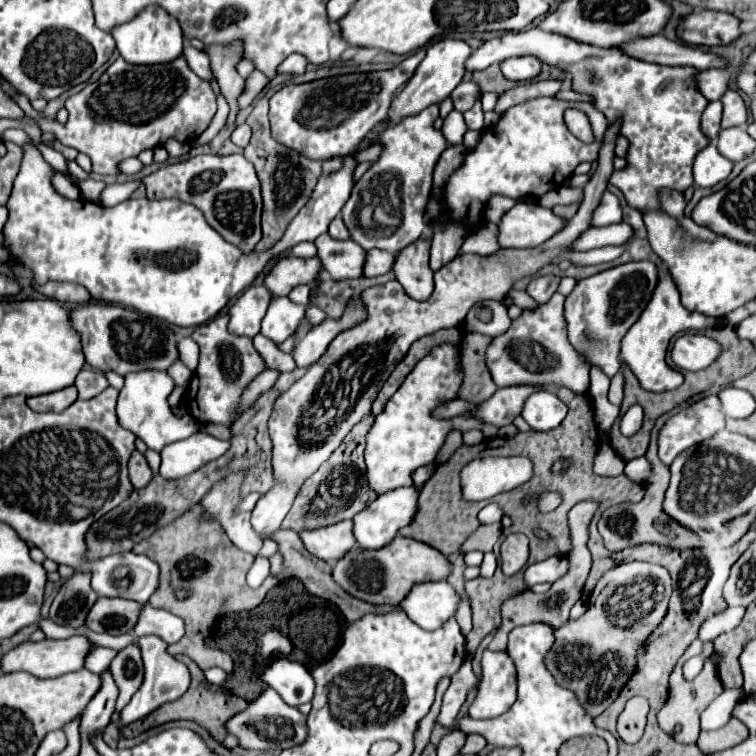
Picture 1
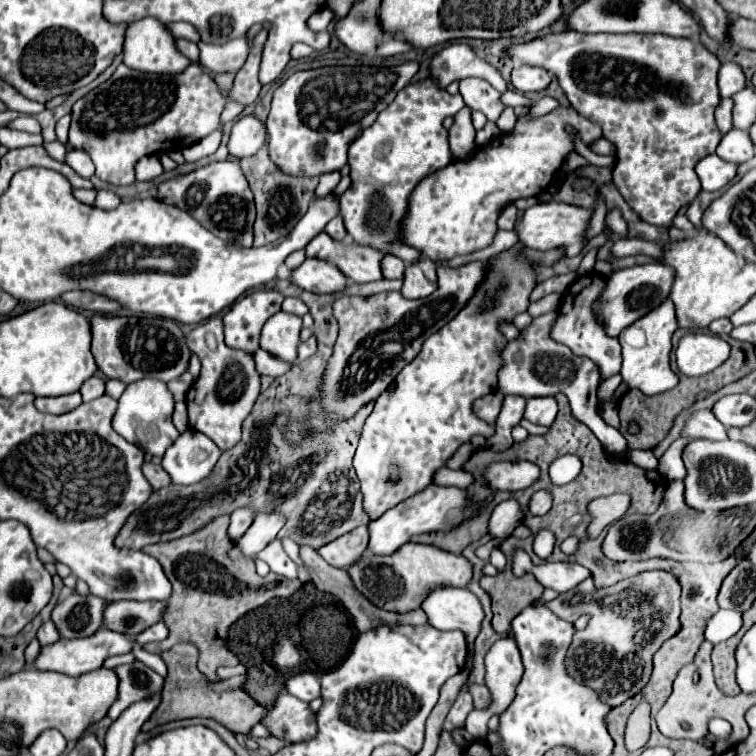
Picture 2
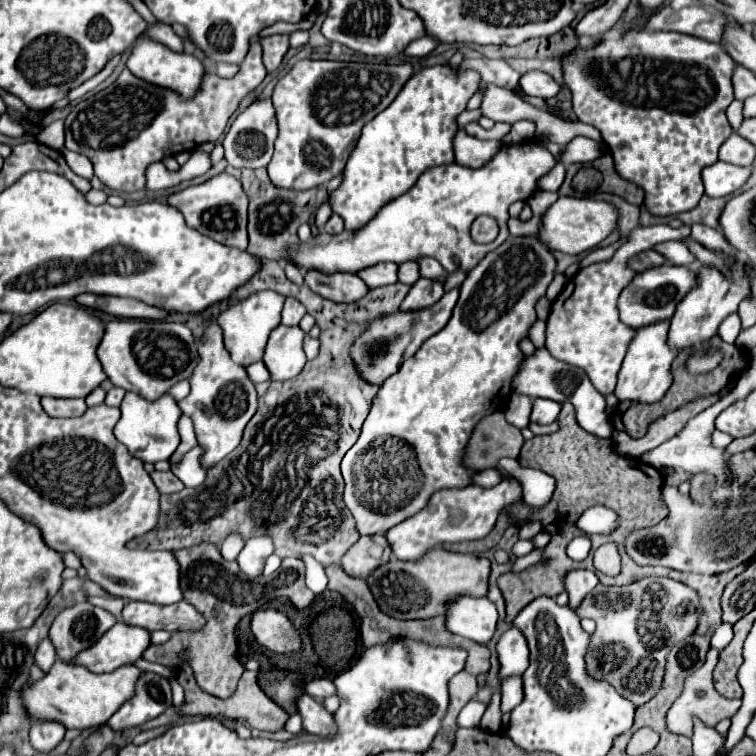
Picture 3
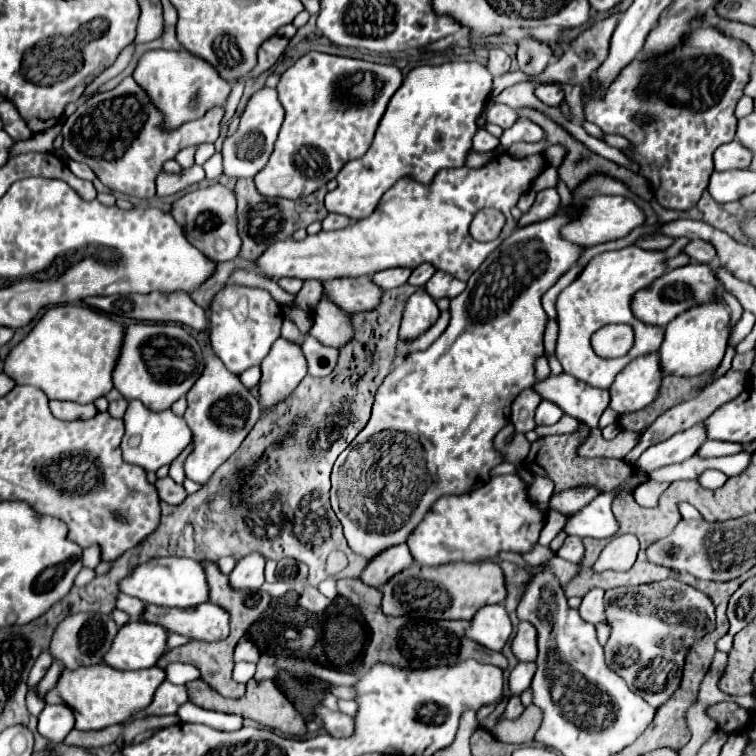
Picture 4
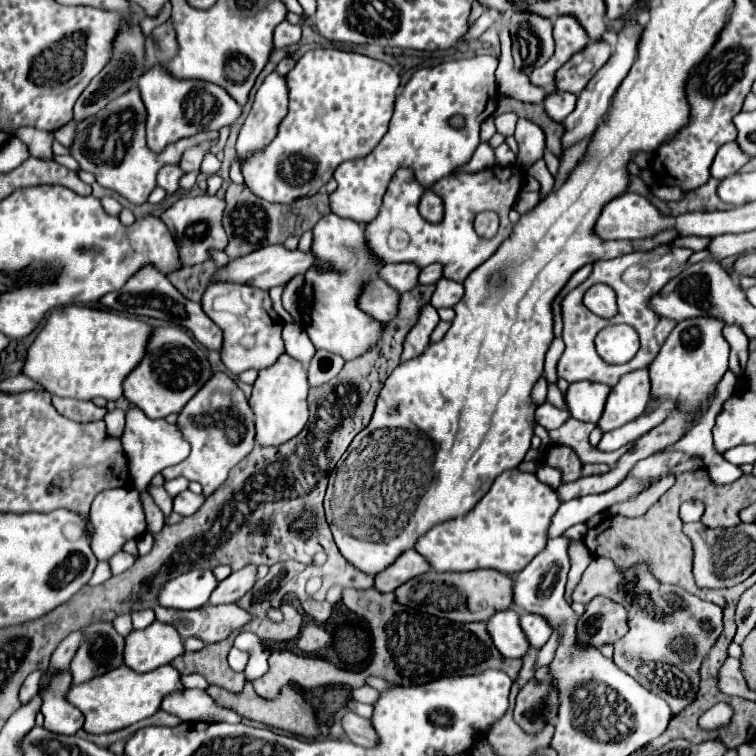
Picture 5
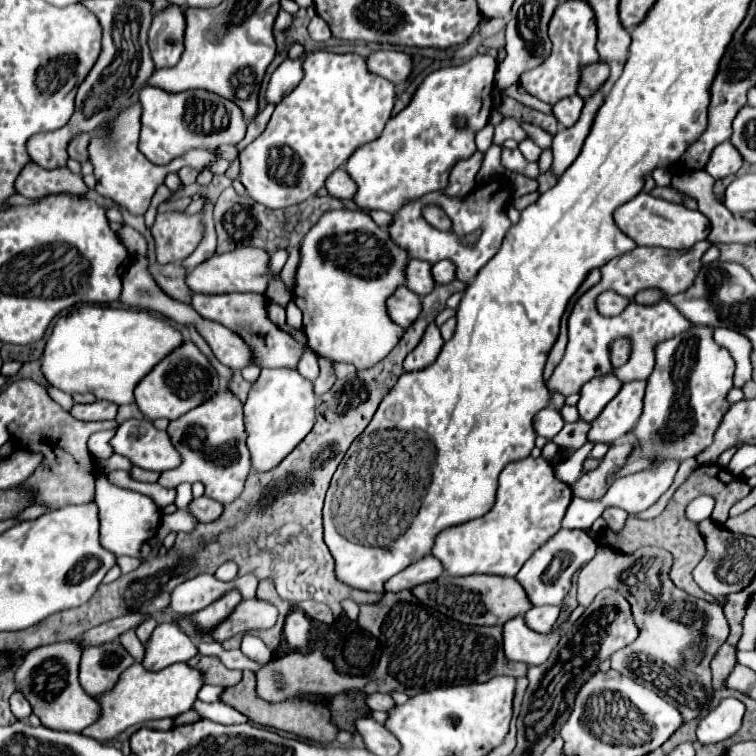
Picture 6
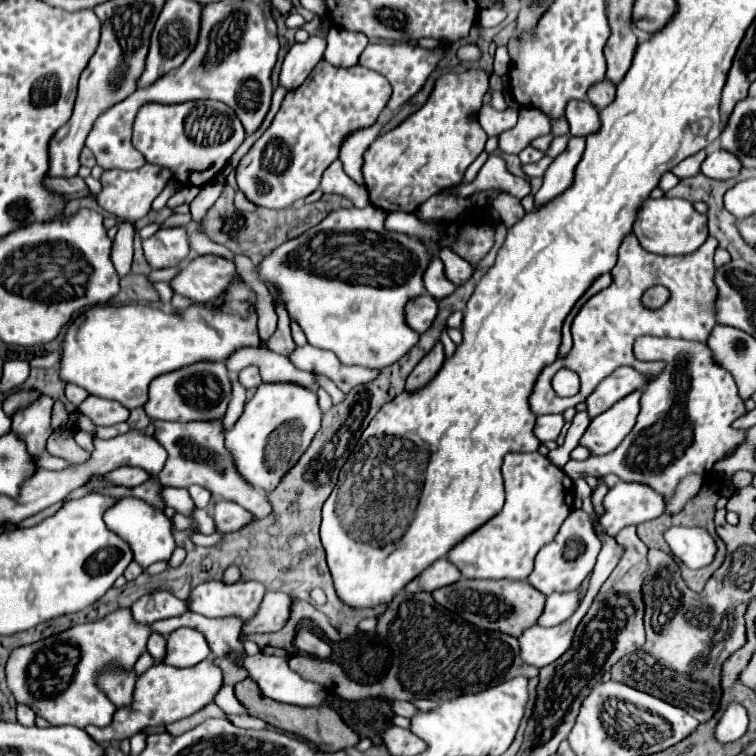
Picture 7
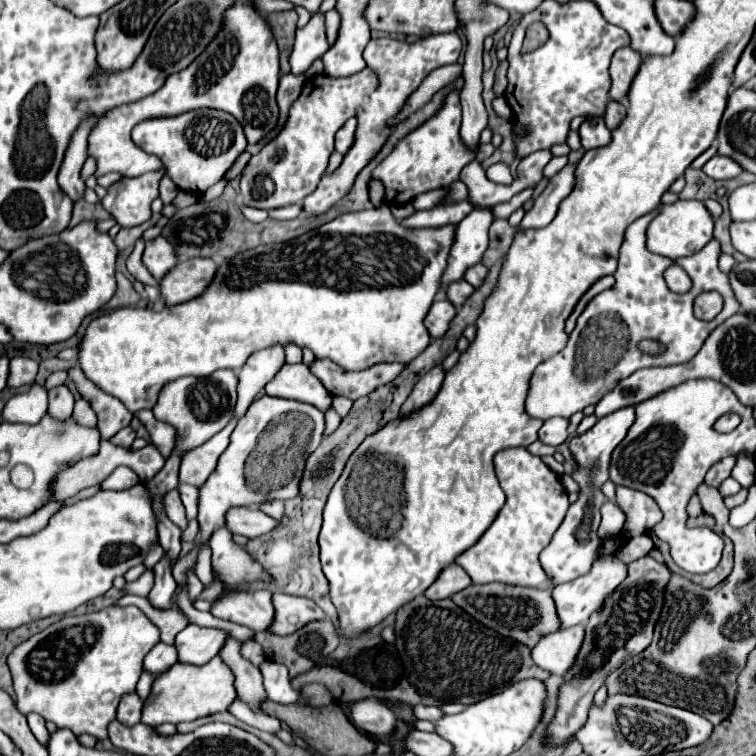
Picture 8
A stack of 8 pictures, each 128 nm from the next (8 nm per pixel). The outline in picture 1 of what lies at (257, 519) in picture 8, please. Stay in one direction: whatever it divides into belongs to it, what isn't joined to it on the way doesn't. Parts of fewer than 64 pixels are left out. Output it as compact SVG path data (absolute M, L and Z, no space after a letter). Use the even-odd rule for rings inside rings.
M138 450L132 454L128 468L130 468L130 480L132 480L134 488L144 488L144 484L148 484L148 480L152 480L152 476L154 476L146 458Z

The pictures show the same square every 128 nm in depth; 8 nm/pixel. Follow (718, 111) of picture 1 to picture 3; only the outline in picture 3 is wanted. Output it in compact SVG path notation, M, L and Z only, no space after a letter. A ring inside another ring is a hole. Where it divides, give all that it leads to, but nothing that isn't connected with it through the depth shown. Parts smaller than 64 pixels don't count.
M734 100L734 102L728 106L726 116L728 116L730 126L732 126L734 130L738 130L738 128L740 128L740 124L742 124L742 120L744 120L744 102Z

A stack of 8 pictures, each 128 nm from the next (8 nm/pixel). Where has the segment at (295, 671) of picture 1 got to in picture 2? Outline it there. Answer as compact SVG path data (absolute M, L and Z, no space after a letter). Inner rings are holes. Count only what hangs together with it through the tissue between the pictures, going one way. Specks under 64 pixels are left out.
M310 672L296 674L286 680L286 690L304 702L312 702L314 698L320 698L320 680Z

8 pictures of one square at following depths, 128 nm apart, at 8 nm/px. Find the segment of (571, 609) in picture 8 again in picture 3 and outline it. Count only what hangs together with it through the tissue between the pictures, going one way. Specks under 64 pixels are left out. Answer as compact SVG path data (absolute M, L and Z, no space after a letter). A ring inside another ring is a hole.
M516 626L502 634L496 650L502 664L500 678L522 674L528 668L528 642L524 640L524 634Z

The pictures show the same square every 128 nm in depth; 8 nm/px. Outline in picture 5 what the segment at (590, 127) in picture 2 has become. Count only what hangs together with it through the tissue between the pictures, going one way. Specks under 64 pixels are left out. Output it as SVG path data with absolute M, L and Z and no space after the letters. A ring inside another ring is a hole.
M496 166L488 168L484 172L476 174L460 174L460 176L446 176L444 180L438 180L432 186L432 192L438 194L444 200L444 220L438 224L426 222L418 214L418 204L426 188L422 188L416 180L412 170L402 168L394 174L388 192L384 196L384 204L380 208L380 214L366 224L366 236L370 250L384 262L414 262L420 268L440 262L444 266L444 278L454 280L454 282L464 282L466 276L484 264L496 250L498 246L510 236L510 220L508 212L510 206L514 206L516 196L522 186L522 172L518 166ZM494 210L500 216L500 230L494 238L486 240L480 238L474 232L474 218L478 212ZM264 246L258 248L256 252L250 252L248 256L240 256L230 260L220 274L214 278L214 282L240 282L240 284L248 284L254 288L264 288L270 290L274 286L284 286L286 282L290 282L290 278L304 274L310 266L312 266L314 258L312 254L302 254L300 250L286 250L284 246Z

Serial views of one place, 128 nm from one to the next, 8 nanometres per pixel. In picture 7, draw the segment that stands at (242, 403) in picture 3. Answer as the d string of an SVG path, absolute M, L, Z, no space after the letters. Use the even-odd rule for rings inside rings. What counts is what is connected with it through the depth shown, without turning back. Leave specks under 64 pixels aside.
M154 420L154 438L164 446L168 452L168 460L158 474L160 482L166 486L178 486L178 488L188 488L192 484L204 486L206 490L212 492L212 496L232 500L240 504L242 508L250 510L254 516L264 518L268 512L272 512L272 504L268 504L268 498L262 490L248 486L238 472L234 470L230 454L224 450L224 430L220 422L162 422ZM184 432L184 436L182 436ZM184 442L184 444L182 444Z

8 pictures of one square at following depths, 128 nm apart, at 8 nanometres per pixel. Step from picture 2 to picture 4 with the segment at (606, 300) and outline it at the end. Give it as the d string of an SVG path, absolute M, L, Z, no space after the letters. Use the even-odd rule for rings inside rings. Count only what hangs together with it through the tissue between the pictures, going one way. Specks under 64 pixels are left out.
M694 262L694 264L666 272L662 278L652 282L648 288L640 290L632 300L632 310L646 324L666 326L676 316L680 316L684 310L698 306L698 302L712 302L718 298L720 298L720 282L716 278L714 268L710 264Z

